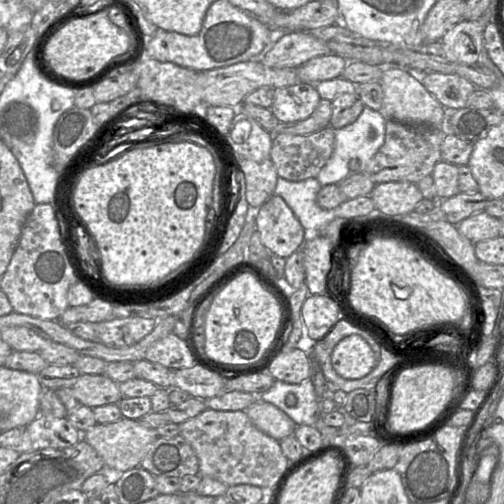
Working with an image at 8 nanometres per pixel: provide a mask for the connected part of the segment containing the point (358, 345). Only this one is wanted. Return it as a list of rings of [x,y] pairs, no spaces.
[[[359,335],[342,338],[331,353],[334,371],[346,380],[359,380],[377,366],[377,358],[371,346]]]

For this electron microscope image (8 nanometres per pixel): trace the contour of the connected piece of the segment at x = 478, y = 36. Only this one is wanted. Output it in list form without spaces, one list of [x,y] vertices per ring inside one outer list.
[[[487,17],[484,20],[462,20],[448,30],[440,40],[441,55],[450,61],[464,65],[473,65],[478,62],[478,58],[484,49],[483,33],[488,23]]]

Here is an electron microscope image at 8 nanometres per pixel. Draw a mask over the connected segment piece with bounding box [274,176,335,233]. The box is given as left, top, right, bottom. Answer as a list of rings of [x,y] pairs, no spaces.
[[[278,176],[274,194],[286,202],[308,233],[319,233],[335,219],[333,211],[325,210],[317,204],[321,188],[316,178],[294,182]]]

